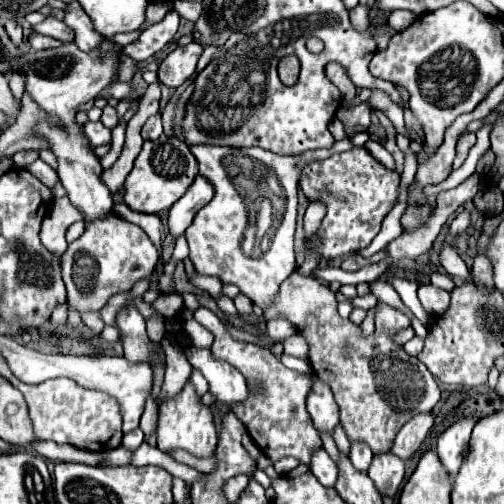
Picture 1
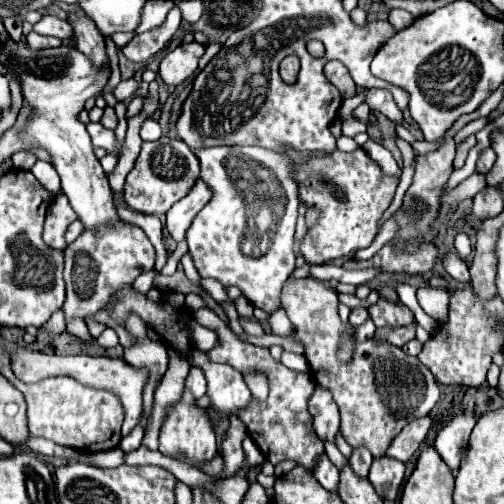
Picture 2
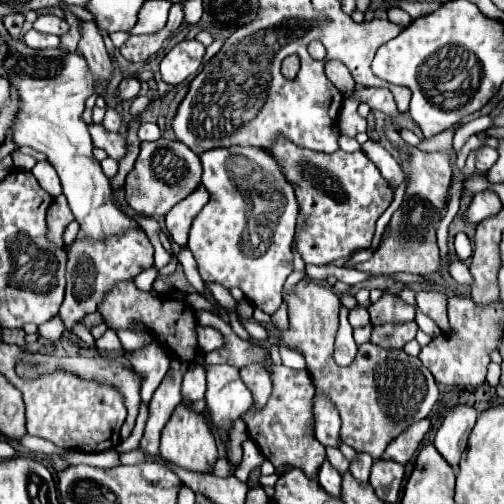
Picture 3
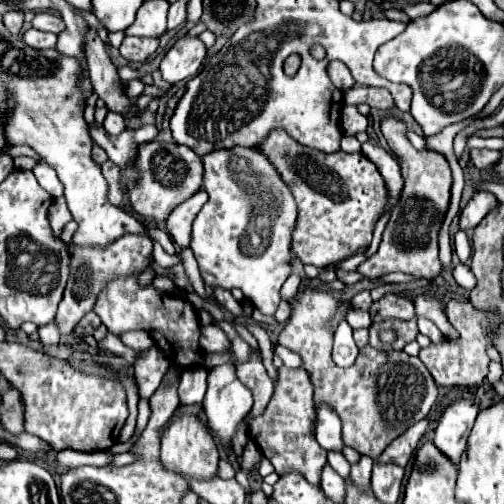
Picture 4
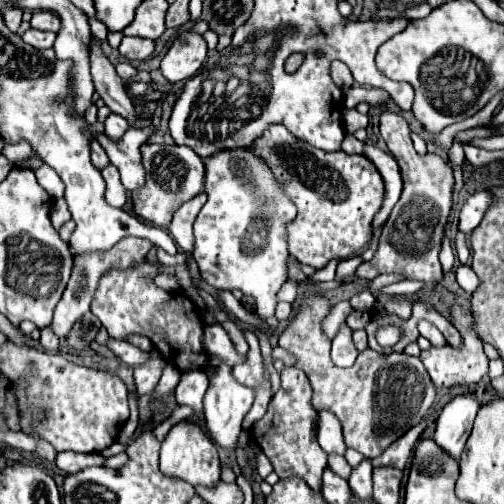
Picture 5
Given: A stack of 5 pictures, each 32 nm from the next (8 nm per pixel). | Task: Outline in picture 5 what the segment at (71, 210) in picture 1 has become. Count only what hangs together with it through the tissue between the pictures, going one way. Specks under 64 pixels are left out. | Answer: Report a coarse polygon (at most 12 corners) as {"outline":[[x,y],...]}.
{"outline":[[64,198],[54,200],[50,220],[56,230],[70,220]]}

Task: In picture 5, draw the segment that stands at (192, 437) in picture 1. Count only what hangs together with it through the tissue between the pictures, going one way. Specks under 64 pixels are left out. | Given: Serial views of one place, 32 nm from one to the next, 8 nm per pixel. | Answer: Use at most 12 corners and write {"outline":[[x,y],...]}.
{"outline":[[196,422],[170,428],[160,468],[190,484],[220,480],[216,444]]}

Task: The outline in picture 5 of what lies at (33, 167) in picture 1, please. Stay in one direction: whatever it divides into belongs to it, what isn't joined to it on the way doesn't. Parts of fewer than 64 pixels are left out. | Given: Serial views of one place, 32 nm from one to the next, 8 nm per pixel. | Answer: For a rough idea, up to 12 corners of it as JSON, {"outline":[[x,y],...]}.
{"outline":[[42,164],[34,170],[52,198],[62,198],[64,184],[56,172]]}

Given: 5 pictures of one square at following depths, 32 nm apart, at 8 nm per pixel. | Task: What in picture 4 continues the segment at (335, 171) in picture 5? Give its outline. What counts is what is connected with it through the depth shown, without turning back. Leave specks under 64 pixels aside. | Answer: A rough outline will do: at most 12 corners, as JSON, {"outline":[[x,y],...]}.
{"outline":[[280,130],[258,148],[296,198],[292,252],[326,268],[370,246],[388,204],[362,152]]}

